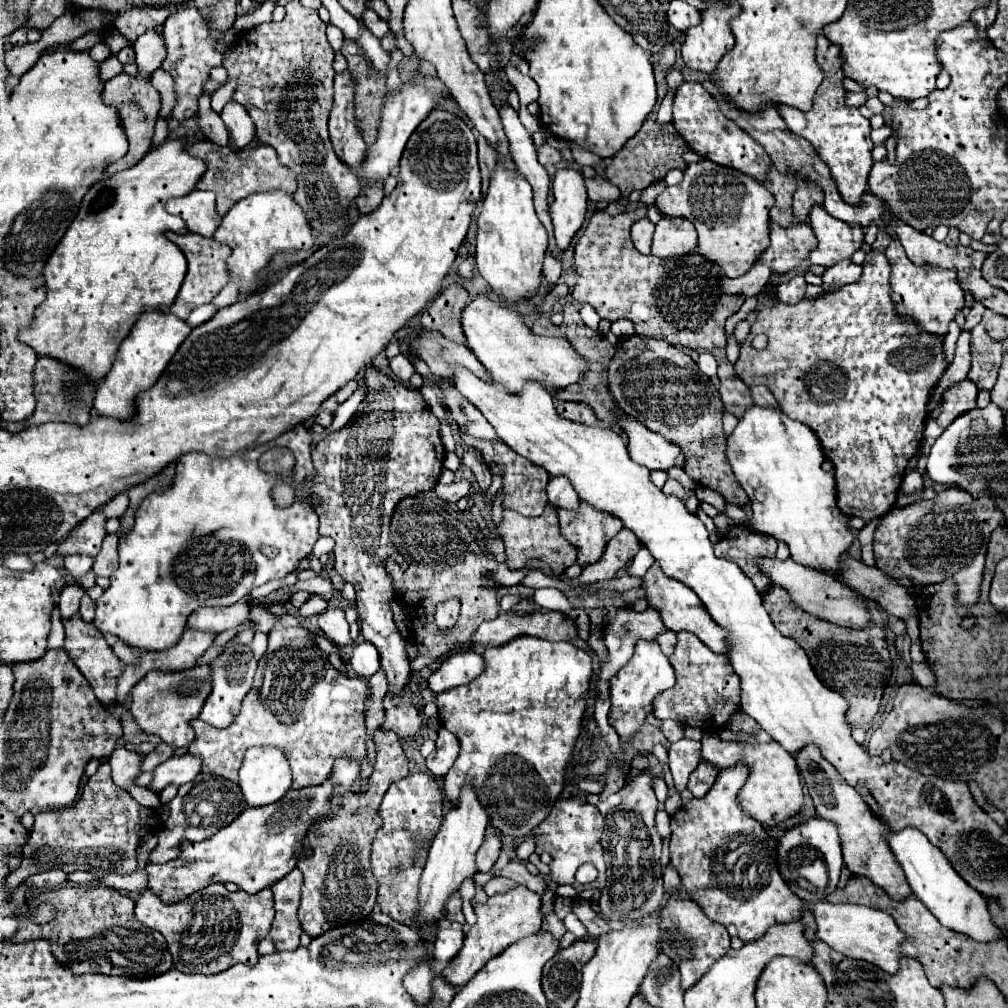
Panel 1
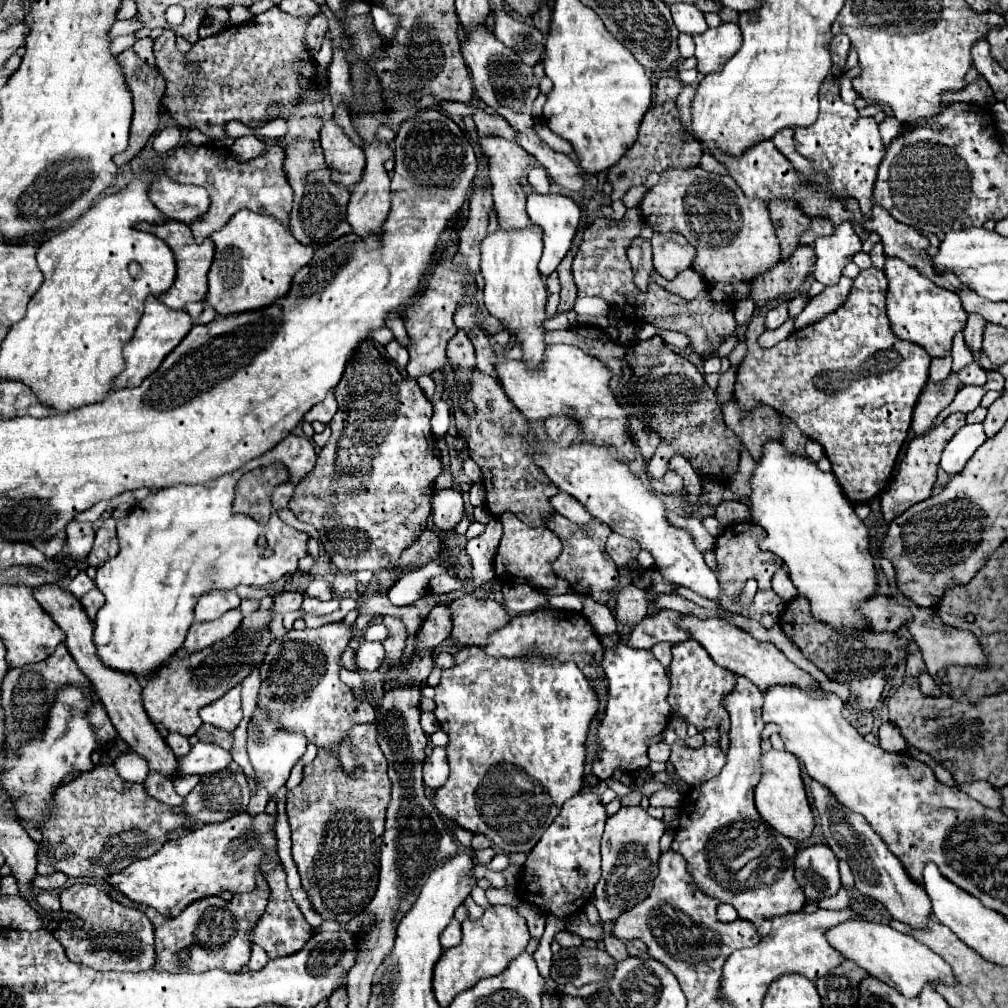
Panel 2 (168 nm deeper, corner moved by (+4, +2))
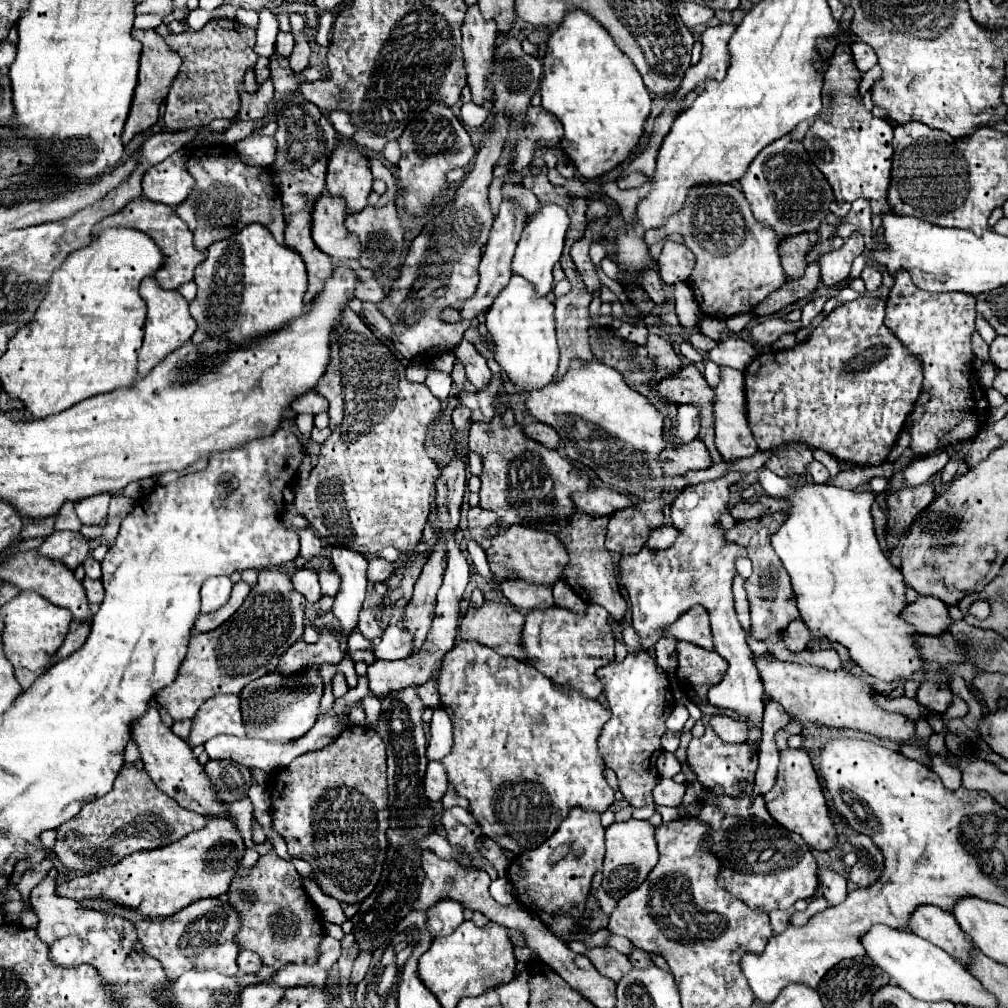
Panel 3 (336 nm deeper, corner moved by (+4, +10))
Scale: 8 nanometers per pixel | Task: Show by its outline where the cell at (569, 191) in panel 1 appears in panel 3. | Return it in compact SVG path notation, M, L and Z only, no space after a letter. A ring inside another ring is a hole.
M540 204L540 208L530 216L522 238L518 242L514 260L512 260L512 272L524 276L528 282L532 282L536 286L536 294L538 296L546 296L552 290L552 268L554 264L560 260L562 256L562 248L564 248L564 236L566 230L570 226L570 216L564 208L560 208L558 204Z

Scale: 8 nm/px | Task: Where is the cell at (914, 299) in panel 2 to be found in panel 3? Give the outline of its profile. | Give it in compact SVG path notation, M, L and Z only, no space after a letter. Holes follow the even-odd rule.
M898 272L894 276L894 286L890 290L890 296L886 300L886 318L884 324L896 334L896 338L916 356L922 358L924 364L924 390L930 392L930 402L924 406L926 414L912 424L910 436L912 436L912 450L914 454L930 454L934 450L944 448L950 442L960 442L966 438L974 438L986 418L988 418L988 402L982 402L984 390L980 386L980 380L976 372L972 370L974 354L970 350L970 336L974 330L976 310L974 310L976 298L964 292L922 292L912 280L908 272Z

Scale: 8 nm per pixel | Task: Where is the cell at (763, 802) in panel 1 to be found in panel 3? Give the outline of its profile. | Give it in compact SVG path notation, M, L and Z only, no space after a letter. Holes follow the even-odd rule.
M786 748L780 752L780 772L776 776L774 788L764 794L764 800L770 816L784 828L798 832L808 846L816 850L830 850L836 844L836 830L830 820L818 776L812 768L812 762L806 750Z

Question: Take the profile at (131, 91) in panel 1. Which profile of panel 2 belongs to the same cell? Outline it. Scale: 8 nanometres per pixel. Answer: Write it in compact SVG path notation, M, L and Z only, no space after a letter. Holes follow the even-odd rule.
M132 48L124 50L118 58L120 58L122 66L124 66L124 76L126 76L126 82L128 82L128 86L132 90L132 98L134 98L134 118L132 118L132 128L130 128L130 144L128 144L128 148L124 152L114 156L114 162L118 166L124 166L126 162L130 162L144 148L148 138L158 130L158 124L160 124L160 100L162 100L164 90L166 90L166 80L164 80L162 72L156 66L148 66L144 60L140 60L136 56L136 52Z

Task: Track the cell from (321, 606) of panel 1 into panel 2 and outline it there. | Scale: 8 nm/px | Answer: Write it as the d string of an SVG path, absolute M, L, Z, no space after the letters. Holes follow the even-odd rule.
M312 580L308 590L306 590L308 596L314 596L318 600L332 600L334 598L334 592L332 592L332 586L326 582L326 580Z

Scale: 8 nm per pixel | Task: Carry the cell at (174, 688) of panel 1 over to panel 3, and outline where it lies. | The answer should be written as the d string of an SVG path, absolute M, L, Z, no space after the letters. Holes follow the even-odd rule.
M260 570L256 588L252 588L242 608L232 618L228 618L220 628L212 632L190 636L188 654L180 664L178 678L170 686L158 690L154 700L166 708L176 722L192 720L202 702L208 698L218 694L238 694L252 680L274 672L284 650L302 638L304 608L306 600L300 592L294 590L292 580L286 572ZM252 614L260 614L260 618L254 618ZM258 620L266 622L264 628L246 628L246 624L254 626Z

